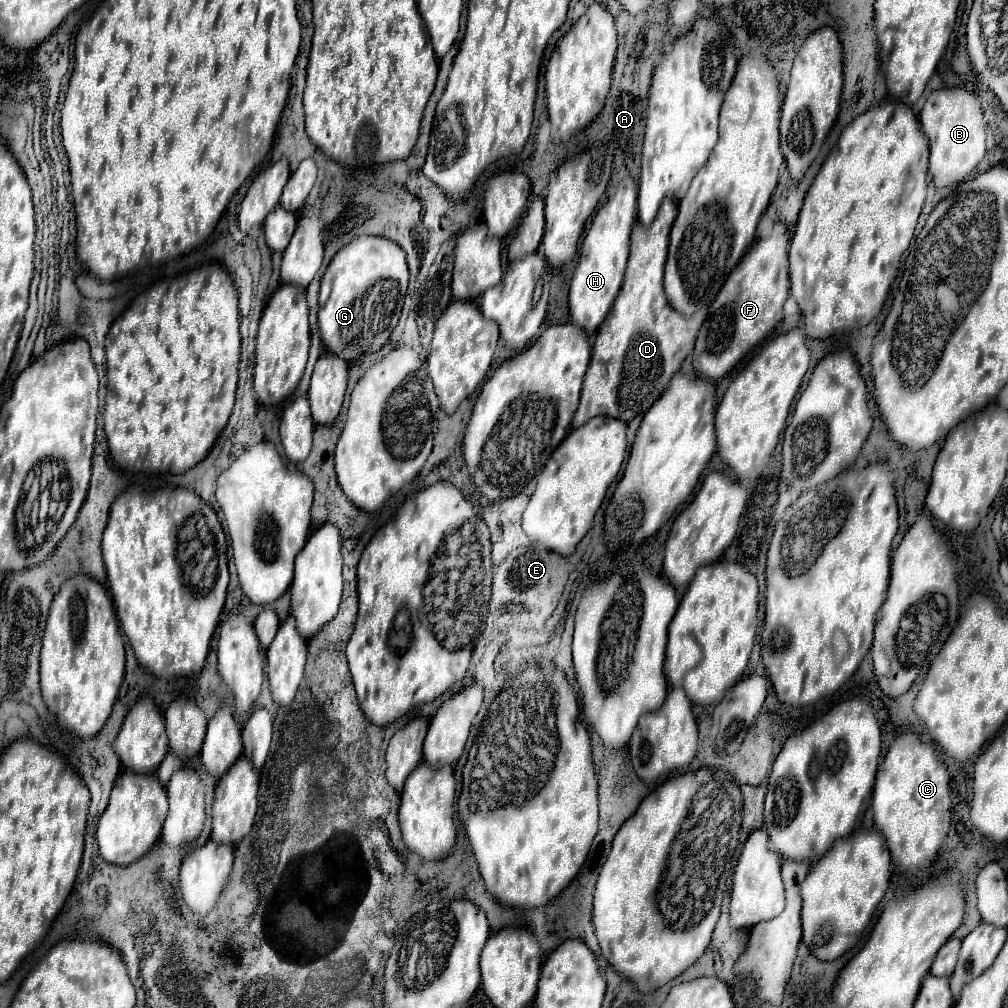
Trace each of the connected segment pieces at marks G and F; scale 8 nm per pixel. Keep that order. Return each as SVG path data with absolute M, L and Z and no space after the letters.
M357 236L349 244L345 244L333 256L321 280L321 284L325 286L323 290L329 292L329 296L321 300L321 306L319 306L319 332L321 332L321 340L325 348L345 358L347 362L353 362L365 354L377 352L389 340L391 330L399 322L401 300L407 292L407 282L409 282L409 270L407 270L405 252L393 240L383 236Z
M777 222L773 232L755 242L731 272L699 330L699 338L691 356L691 370L697 376L717 382L729 374L783 320L783 304L789 296L789 238L787 226Z

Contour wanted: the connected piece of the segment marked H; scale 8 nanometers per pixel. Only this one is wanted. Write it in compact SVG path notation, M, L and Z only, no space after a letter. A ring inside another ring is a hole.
M627 178L617 186L617 192L593 218L591 228L583 238L579 264L571 280L571 290L569 290L571 322L583 328L587 334L597 332L609 308L613 306L615 296L621 290L623 274L629 258L629 236L635 222L637 222L637 184L633 182L633 178Z

